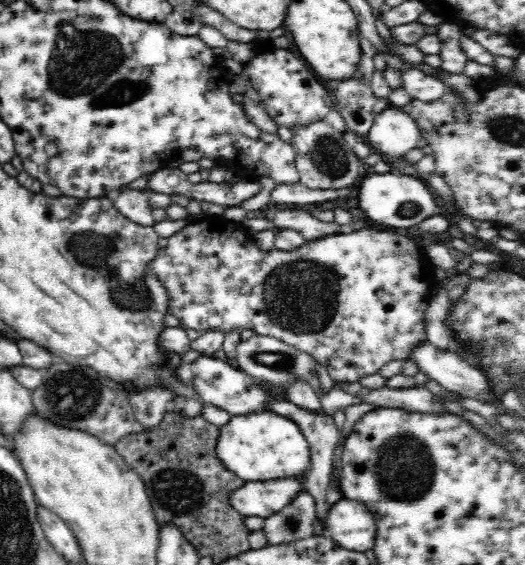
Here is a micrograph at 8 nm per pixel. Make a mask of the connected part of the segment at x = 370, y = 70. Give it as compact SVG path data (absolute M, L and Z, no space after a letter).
M361 55L355 75L347 81L339 81L339 89L335 91L335 109L345 119L353 137L367 135L375 123L373 107L377 97L371 89L371 77L375 71L373 57Z

